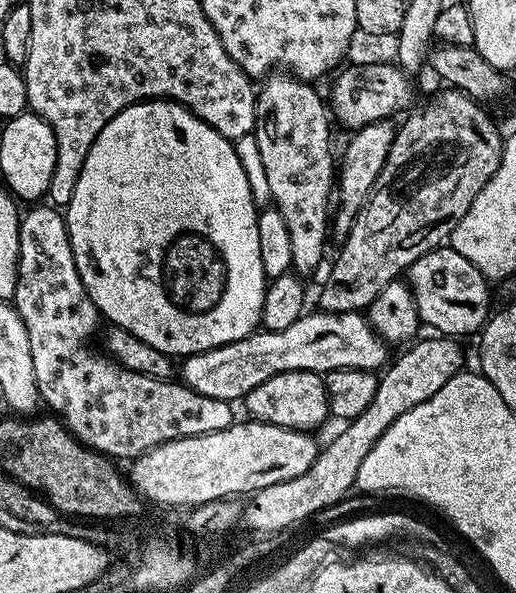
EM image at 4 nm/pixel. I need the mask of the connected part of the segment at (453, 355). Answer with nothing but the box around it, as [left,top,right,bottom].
[241,336,464,535]

